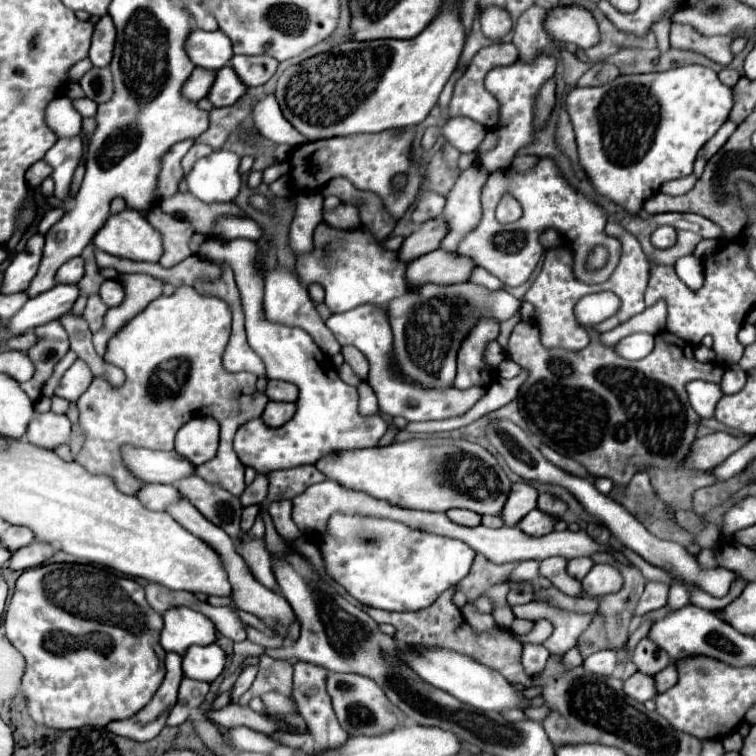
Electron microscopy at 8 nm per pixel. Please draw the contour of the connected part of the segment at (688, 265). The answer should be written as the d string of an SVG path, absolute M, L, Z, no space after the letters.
M684 255L676 261L676 273L678 277L690 287L690 289L696 289L702 285L704 281L704 275L702 275L702 265L698 263L698 259L694 255Z

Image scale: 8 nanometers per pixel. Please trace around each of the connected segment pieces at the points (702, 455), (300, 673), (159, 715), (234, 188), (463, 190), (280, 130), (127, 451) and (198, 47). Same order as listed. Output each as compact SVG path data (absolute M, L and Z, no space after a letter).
M712 433L706 437L700 437L694 441L694 451L690 451L690 459L686 459L686 467L698 467L698 469L714 469L722 461L726 461L734 451L738 451L742 445L746 445L752 437L742 435L734 437L728 433Z
M298 661L294 665L294 693L292 693L292 697L300 709L300 715L306 719L310 735L314 737L316 753L324 751L326 747L338 747L348 739L348 733L340 727L336 713L332 709L332 701L330 701L330 695L326 691L326 675L328 675L328 671L324 667L314 665L314 663Z
M168 653L164 663L166 663L166 677L160 685L160 691L154 695L154 699L140 713L136 713L134 717L130 717L126 721L110 723L106 727L110 733L142 743L142 741L154 739L162 731L162 727L166 725L168 713L176 703L178 687L180 687L180 681L184 677L180 655Z
M214 151L210 157L200 159L186 175L188 189L204 203L230 203L238 197L240 157L230 151Z
M480 165L462 171L444 207L449 233L440 243L440 248L456 251L456 243L479 224L482 217L480 193L488 175L490 173Z
M268 95L268 99L260 101L256 107L254 107L254 113L252 113L252 119L258 127L258 131L274 141L274 143L288 143L292 147L298 147L298 145L304 145L308 143L308 139L298 133L282 115L274 95Z
M124 445L120 453L126 469L142 483L172 485L176 483L176 479L182 479L194 473L192 463L182 455L178 455L176 451L152 451L152 449Z
M194 29L186 47L194 65L212 71L222 69L234 55L232 41L222 31Z

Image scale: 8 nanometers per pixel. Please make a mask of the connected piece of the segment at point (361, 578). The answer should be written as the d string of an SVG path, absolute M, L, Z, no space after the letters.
M334 513L328 521L328 529L320 535L322 555L326 555L328 573L358 601L370 607L386 611L418 611L418 605L430 605L448 587L456 585L472 567L476 551L466 543L450 537L430 535L424 531L414 531L402 523L390 519L366 519L360 515L338 515Z

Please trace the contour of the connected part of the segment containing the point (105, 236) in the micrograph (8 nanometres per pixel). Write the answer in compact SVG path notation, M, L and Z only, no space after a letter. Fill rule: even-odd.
M126 209L118 215L110 215L106 227L102 227L102 231L98 231L98 235L94 237L94 245L100 251L130 261L158 263L164 253L162 233L156 231L144 219L144 215L132 209ZM106 247L130 247L130 257L128 249L106 249Z

